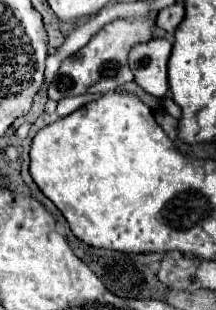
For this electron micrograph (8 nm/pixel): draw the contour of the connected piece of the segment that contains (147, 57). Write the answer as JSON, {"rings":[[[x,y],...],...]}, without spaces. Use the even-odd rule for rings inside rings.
{"rings":[[[152,39],[130,51],[128,61],[136,83],[154,97],[164,97],[168,93],[170,49],[172,43],[168,39]]]}

